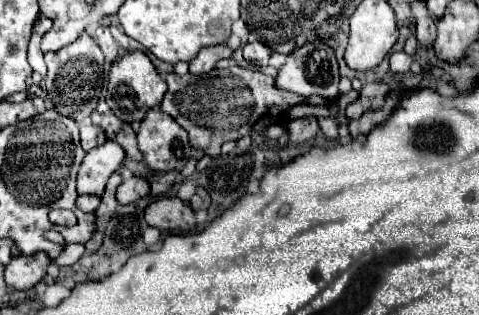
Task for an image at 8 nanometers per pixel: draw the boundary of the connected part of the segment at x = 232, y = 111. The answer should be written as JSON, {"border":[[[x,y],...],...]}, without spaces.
{"border":[[[231,65],[231,67],[225,69],[225,89],[217,87],[215,79],[209,79],[207,75],[203,75],[203,77],[179,77],[175,73],[169,73],[169,75],[165,75],[165,81],[169,85],[169,91],[165,93],[165,97],[161,101],[161,111],[171,115],[187,131],[191,147],[201,149],[205,155],[219,155],[221,145],[225,141],[231,141],[231,139],[237,141],[245,135],[249,135],[253,139],[253,143],[263,145],[267,127],[271,127],[273,123],[285,123],[287,111],[291,107],[309,103],[309,99],[303,97],[303,95],[295,95],[295,93],[289,93],[289,91],[283,91],[283,89],[279,89],[279,93],[277,93],[275,77],[269,77],[269,75],[251,71],[251,69],[243,69],[243,67],[237,67],[237,65]]]}

